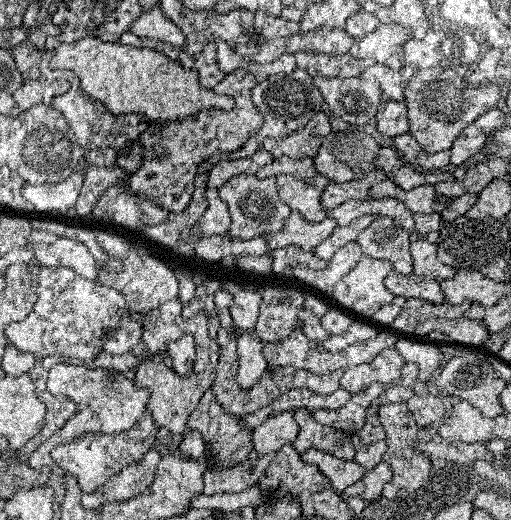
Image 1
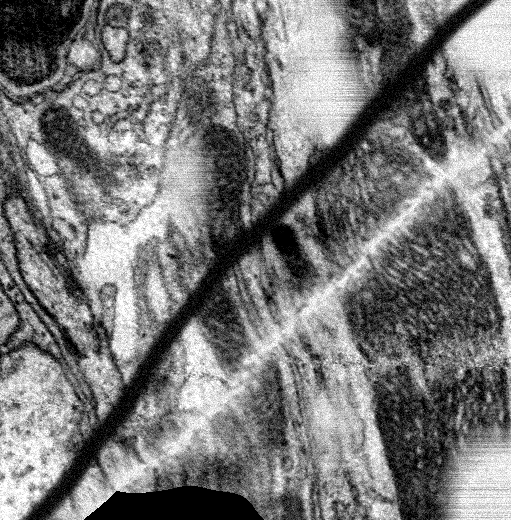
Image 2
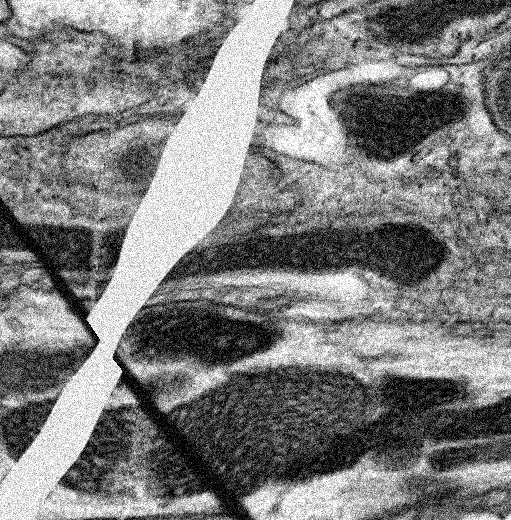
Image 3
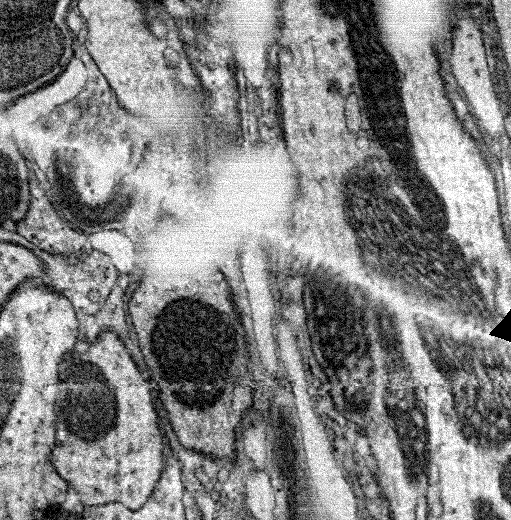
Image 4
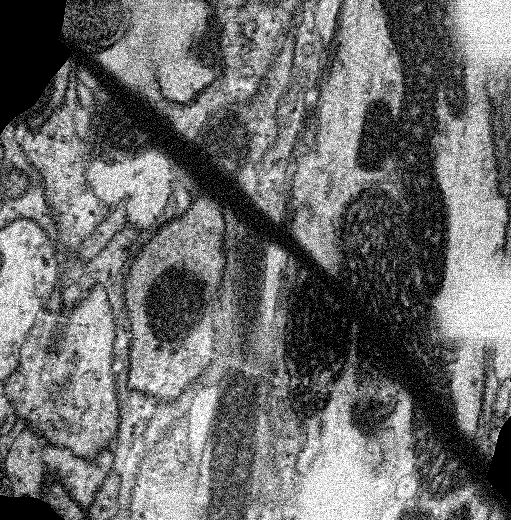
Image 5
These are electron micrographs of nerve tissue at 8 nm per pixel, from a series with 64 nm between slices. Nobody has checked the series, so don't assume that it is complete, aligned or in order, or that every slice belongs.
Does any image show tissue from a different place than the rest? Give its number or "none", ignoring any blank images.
1

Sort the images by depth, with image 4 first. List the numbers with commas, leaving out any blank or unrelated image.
4, 5, 3, 2

